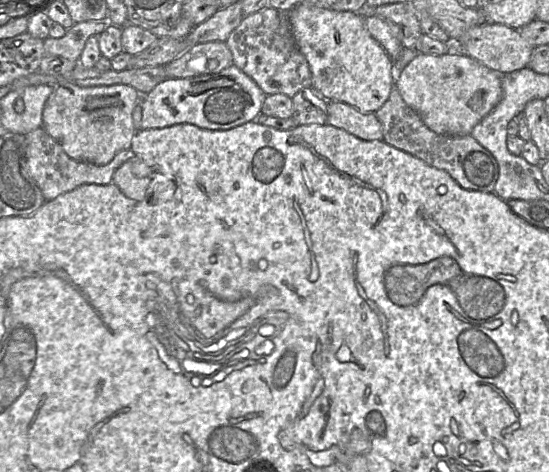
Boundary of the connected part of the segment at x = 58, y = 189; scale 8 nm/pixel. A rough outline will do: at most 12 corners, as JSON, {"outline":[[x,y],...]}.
{"outline":[[43,127],[24,136],[27,171],[45,201],[83,184],[107,185],[134,157],[99,166],[71,159]]}

